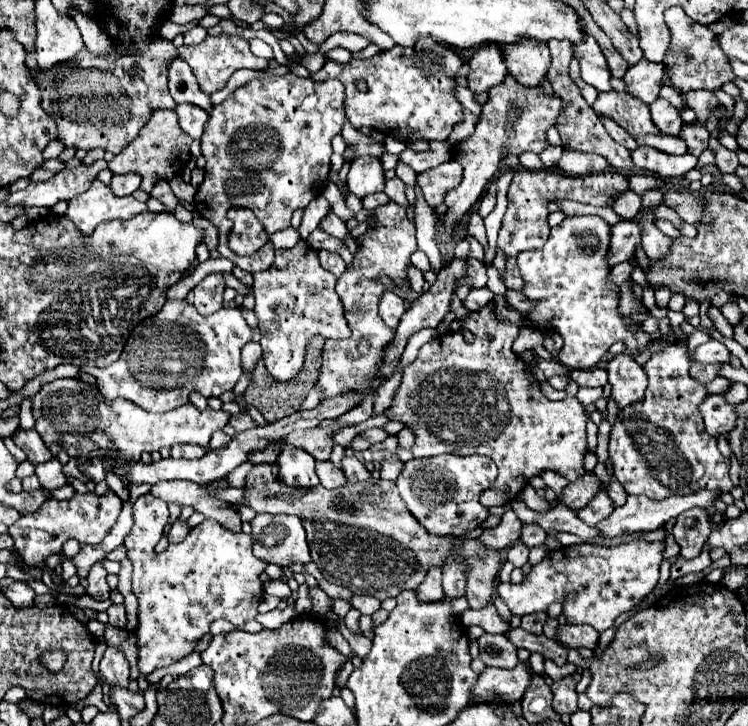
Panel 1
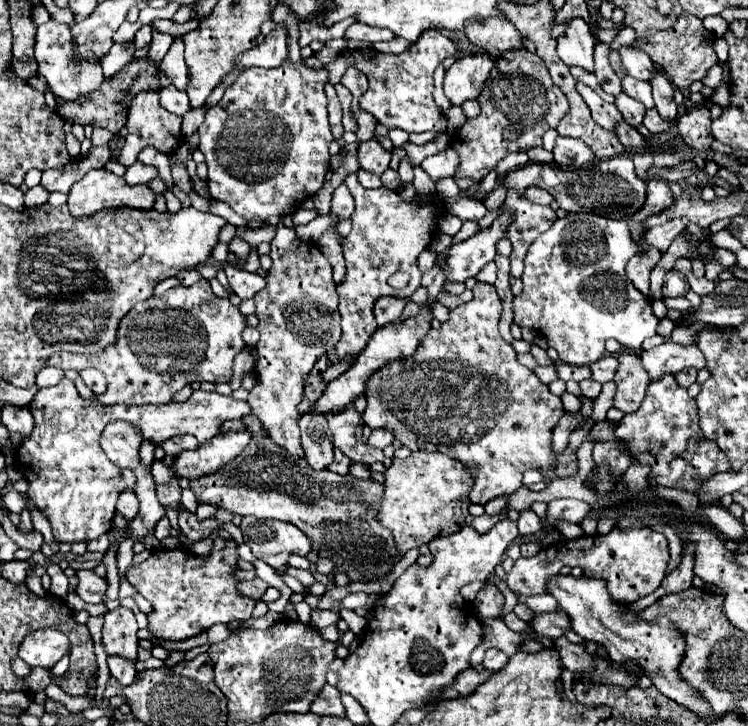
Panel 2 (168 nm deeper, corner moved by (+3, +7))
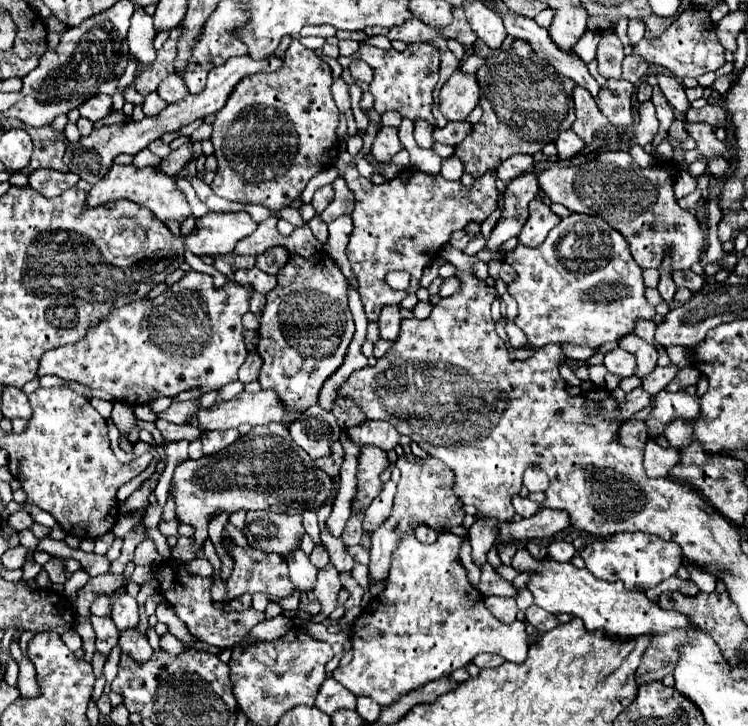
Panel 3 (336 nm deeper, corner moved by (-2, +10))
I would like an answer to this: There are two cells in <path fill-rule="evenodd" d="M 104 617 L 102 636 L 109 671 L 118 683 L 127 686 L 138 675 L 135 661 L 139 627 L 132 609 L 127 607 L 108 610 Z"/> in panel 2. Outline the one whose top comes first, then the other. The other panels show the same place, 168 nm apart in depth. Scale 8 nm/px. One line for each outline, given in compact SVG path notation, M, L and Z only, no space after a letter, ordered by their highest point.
M117 607L108 610L104 615L102 627L103 645L108 655L127 656L128 659L137 657L137 627L132 609Z
M107 656L107 665L111 676L123 686L133 683L138 675L137 669L135 669L135 661L136 659L128 659L127 656Z

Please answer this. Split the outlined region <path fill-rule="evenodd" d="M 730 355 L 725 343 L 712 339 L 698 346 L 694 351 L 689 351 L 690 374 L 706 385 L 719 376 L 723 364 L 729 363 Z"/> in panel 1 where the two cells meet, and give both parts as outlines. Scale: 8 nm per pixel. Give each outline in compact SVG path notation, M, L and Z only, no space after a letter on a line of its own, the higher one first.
M712 339L698 346L694 351L689 351L691 361L698 361L702 364L727 364L731 358L730 355L725 343L718 339Z
M691 361L689 371L692 377L698 379L698 381L703 382L706 385L719 376L722 367L723 363L702 364L698 361Z

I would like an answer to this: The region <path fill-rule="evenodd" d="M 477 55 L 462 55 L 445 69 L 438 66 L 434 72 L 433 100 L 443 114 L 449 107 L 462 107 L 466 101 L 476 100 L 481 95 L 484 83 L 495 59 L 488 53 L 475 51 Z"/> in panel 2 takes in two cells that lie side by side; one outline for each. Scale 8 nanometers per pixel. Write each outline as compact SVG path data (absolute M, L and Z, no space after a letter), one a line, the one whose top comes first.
M475 51L477 55L462 55L446 69L443 91L452 106L462 107L466 101L476 100L481 95L484 83L495 59L488 53Z
M438 66L436 72L434 72L434 90L433 90L433 100L437 105L437 108L443 112L443 114L452 107L451 102L443 91L443 82L445 78L446 69L445 67Z

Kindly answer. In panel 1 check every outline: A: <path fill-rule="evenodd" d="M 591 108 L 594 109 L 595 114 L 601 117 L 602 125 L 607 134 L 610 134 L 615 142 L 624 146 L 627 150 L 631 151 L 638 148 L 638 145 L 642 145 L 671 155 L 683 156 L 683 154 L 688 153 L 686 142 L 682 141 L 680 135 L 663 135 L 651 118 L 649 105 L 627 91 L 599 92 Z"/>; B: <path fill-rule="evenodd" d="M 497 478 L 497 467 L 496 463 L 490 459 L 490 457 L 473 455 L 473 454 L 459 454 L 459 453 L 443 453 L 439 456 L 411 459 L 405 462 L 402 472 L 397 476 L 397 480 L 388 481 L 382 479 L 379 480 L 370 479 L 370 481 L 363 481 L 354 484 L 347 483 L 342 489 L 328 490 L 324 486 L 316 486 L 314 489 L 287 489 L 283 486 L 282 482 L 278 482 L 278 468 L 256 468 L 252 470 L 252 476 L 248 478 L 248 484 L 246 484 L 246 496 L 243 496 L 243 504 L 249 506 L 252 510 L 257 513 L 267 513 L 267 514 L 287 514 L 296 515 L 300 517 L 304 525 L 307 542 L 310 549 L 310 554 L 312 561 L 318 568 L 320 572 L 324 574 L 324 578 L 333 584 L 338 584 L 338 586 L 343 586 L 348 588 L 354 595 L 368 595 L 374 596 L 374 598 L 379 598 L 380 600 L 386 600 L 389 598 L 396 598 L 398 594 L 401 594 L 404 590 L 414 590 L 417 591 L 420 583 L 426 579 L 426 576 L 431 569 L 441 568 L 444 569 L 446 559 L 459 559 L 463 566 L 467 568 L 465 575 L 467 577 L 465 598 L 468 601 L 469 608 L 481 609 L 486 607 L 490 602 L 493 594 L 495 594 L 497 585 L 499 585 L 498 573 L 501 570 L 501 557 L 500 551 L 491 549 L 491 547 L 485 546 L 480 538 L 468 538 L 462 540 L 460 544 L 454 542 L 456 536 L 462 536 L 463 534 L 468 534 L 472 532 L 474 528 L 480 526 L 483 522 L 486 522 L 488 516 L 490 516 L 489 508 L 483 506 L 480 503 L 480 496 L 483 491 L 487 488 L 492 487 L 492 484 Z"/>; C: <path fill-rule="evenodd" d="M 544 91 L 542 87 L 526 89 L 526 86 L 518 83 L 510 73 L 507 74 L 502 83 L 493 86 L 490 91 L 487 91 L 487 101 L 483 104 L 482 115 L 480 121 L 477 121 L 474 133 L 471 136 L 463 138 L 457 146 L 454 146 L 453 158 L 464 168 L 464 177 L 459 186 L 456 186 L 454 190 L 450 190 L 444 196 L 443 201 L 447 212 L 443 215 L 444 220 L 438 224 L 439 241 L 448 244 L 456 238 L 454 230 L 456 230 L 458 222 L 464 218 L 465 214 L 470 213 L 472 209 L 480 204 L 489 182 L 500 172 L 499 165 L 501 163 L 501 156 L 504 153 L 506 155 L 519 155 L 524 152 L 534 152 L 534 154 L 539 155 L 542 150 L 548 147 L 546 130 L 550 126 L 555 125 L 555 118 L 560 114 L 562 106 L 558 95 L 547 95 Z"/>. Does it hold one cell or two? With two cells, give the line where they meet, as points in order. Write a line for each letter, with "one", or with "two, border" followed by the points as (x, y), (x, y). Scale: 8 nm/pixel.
A: two, border (601, 117), (613, 119), (639, 144)
B: two, border (395, 481), (399, 495), (409, 512), (430, 533), (454, 537)
C: one

